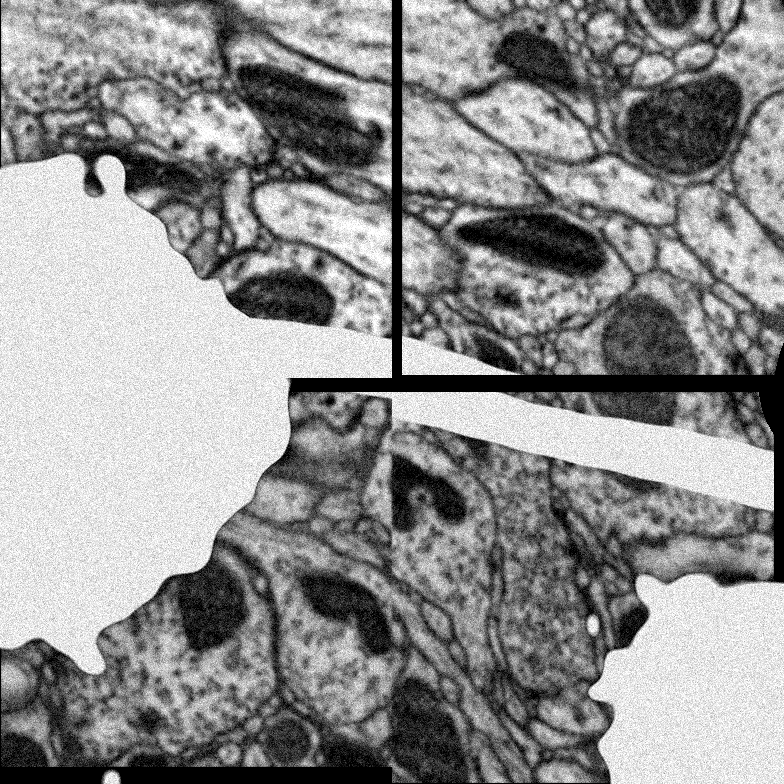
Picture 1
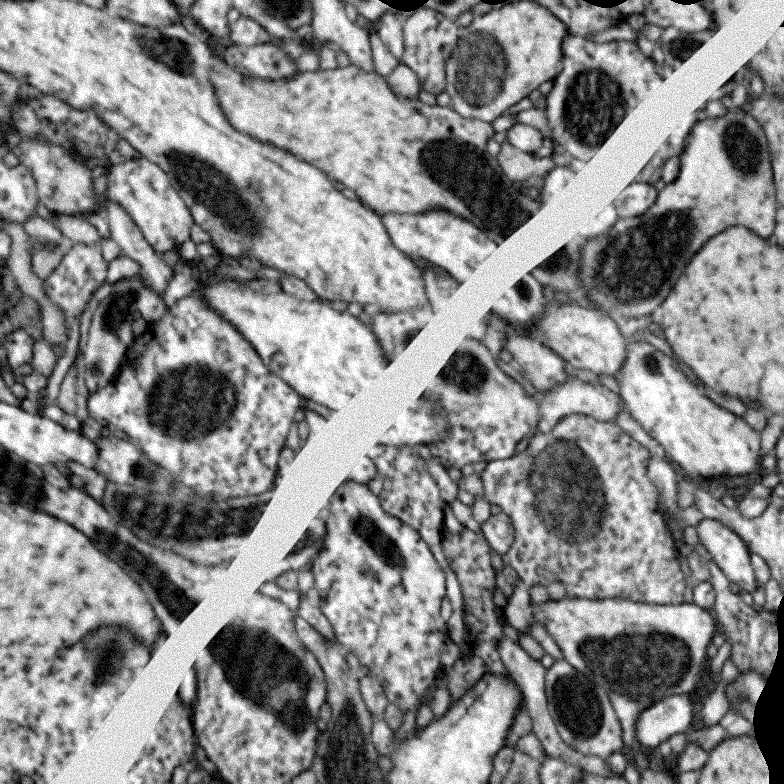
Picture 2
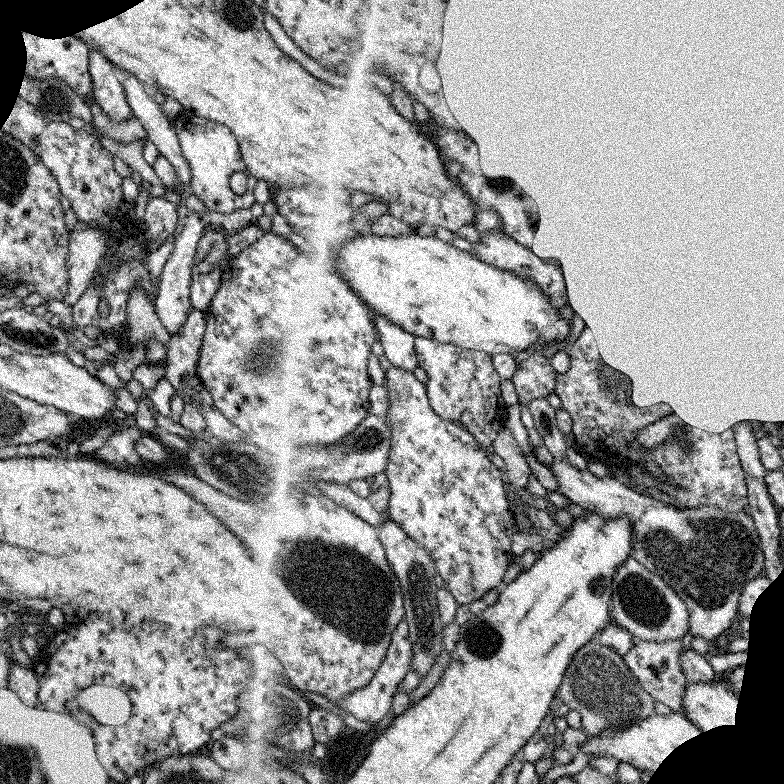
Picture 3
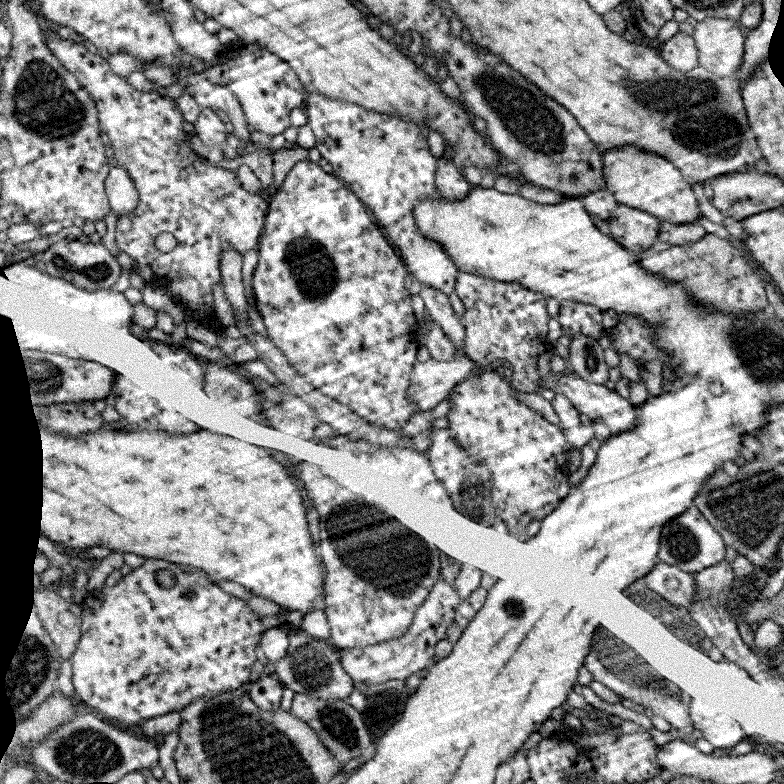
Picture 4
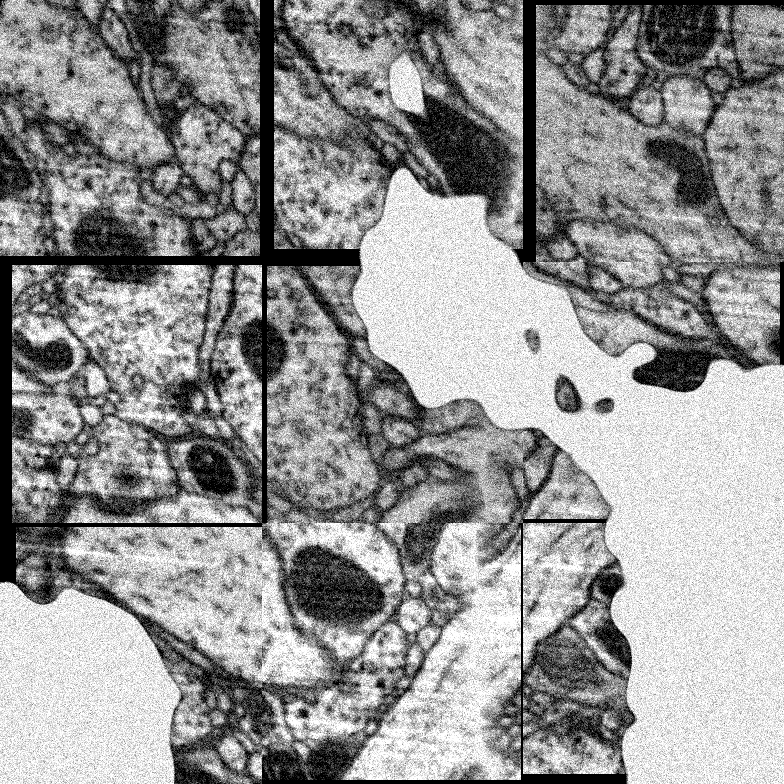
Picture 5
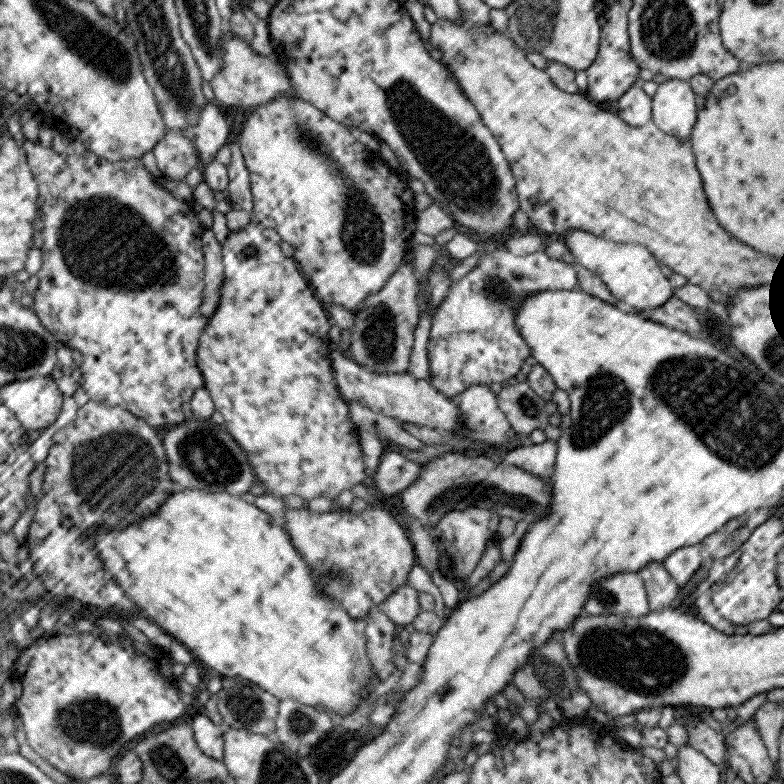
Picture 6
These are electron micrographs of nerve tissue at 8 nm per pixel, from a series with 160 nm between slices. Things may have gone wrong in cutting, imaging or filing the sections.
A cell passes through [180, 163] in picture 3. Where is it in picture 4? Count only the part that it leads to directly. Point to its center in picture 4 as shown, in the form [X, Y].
[193, 40]

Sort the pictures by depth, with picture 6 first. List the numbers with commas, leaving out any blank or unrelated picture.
6, 5, 4, 3, 2, 1

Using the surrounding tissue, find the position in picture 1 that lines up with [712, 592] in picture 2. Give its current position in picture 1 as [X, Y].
[767, 516]

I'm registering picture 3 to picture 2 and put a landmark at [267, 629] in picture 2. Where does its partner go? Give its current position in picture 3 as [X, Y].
[339, 544]

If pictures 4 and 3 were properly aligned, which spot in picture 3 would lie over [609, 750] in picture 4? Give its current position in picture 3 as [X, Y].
[570, 783]

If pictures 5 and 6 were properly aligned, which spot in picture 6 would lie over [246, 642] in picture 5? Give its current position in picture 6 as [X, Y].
[231, 628]

